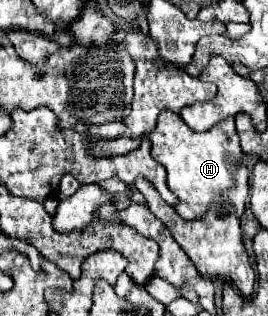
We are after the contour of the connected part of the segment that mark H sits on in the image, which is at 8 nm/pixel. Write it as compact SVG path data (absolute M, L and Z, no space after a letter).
M161 112L157 120L157 128L149 134L151 138L151 156L165 166L167 184L173 194L177 194L179 202L175 210L185 218L193 220L207 212L215 194L223 194L233 186L233 170L243 158L243 150L239 146L239 134L235 130L235 120L223 120L223 124L213 126L205 132L193 132L179 116L173 112Z

